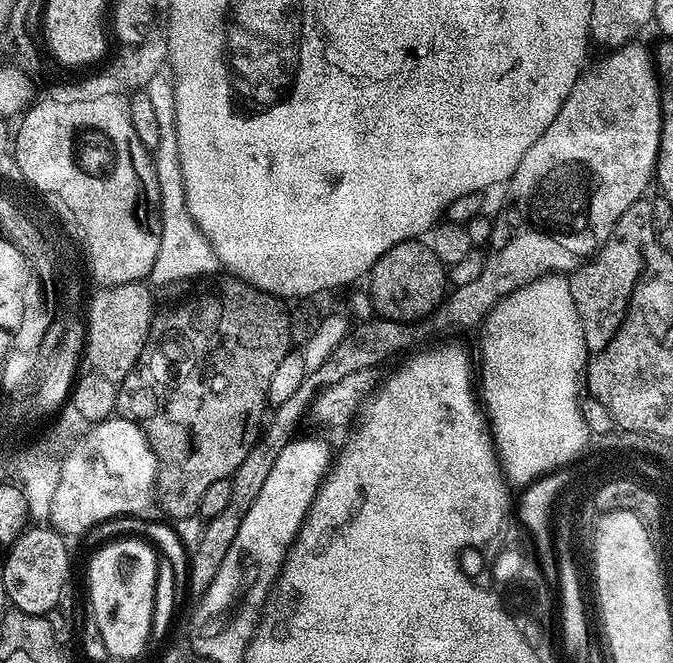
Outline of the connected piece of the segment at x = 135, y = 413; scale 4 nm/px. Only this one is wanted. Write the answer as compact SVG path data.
M279 297L266 300L264 304L266 304L266 310L262 310L264 340L268 344L264 344L264 348L248 348L246 352L242 352L242 358L246 358L248 354L248 358L252 360L236 362L234 370L232 368L222 370L222 374L216 376L218 380L206 380L206 370L194 370L188 355L188 384L164 386L166 384L164 378L176 374L176 372L166 372L170 368L166 368L166 360L164 360L164 343L169 340L169 336L160 336L160 328L152 328L148 332L148 340L144 344L138 362L130 370L128 377L119 381L116 412L127 420L136 421L148 440L149 448L156 459L154 500L158 508L160 504L161 510L169 516L165 516L169 521L188 520L192 515L195 517L200 510L202 494L206 494L206 490L214 482L222 482L235 474L258 439L257 433L262 428L260 419L264 416L264 407L268 408L270 404L268 400L270 380L282 358L293 347L290 338L289 305Z

